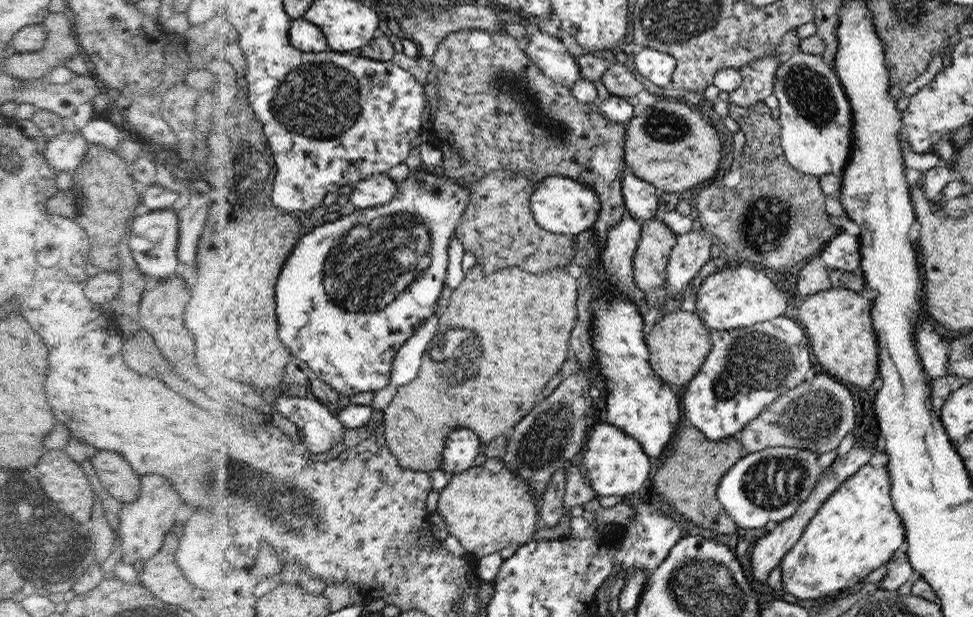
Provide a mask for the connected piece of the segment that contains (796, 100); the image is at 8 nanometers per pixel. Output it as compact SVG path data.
M799 51L781 60L776 71L775 94L779 99L782 148L792 168L808 176L844 174L852 152L852 109L837 73L821 55Z

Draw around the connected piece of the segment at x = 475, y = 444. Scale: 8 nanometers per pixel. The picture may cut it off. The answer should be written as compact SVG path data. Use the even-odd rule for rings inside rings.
M470 428L456 429L447 442L443 470L453 475L469 470L482 446L478 437Z

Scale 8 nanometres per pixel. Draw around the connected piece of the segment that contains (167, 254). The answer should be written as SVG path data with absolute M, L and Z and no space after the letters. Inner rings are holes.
M177 207L154 210L150 214L136 217L131 226L130 250L142 274L153 277L157 282L175 276L176 265L179 262L177 259L177 244L179 243Z

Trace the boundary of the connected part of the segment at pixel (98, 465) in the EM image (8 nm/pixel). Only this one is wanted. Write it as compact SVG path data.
M99 450L90 460L106 492L122 503L134 503L141 491L141 476L118 452Z

